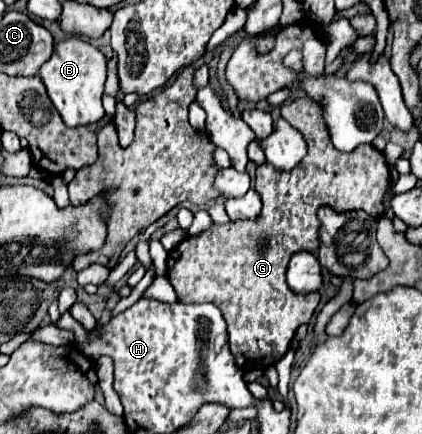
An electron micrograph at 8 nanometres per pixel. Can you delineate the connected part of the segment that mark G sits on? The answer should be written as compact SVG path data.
M302 97L302 99L286 101L282 105L282 117L296 131L302 133L308 145L308 153L292 171L280 171L270 167L268 163L256 169L254 189L260 193L260 199L262 199L262 211L258 219L230 221L224 225L212 223L200 235L186 237L180 243L180 247L176 247L168 255L168 259L174 259L172 269L168 261L168 281L172 283L178 295L178 301L184 301L184 303L210 301L218 305L228 327L230 351L234 355L236 365L242 371L266 369L274 365L278 359L282 359L286 351L290 349L296 329L300 325L308 325L318 307L320 302L318 292L306 293L306 295L294 293L286 283L286 265L290 257L298 251L316 251L320 247L318 209L326 205L334 209L336 213L366 211L368 215L379 218L384 215L384 195L390 187L390 167L386 163L384 153L378 151L374 145L362 145L354 149L350 155L342 155L342 151L336 151L336 147L330 143L330 135L326 135L326 127L322 127L322 115L318 115L318 107L314 107L310 99Z

